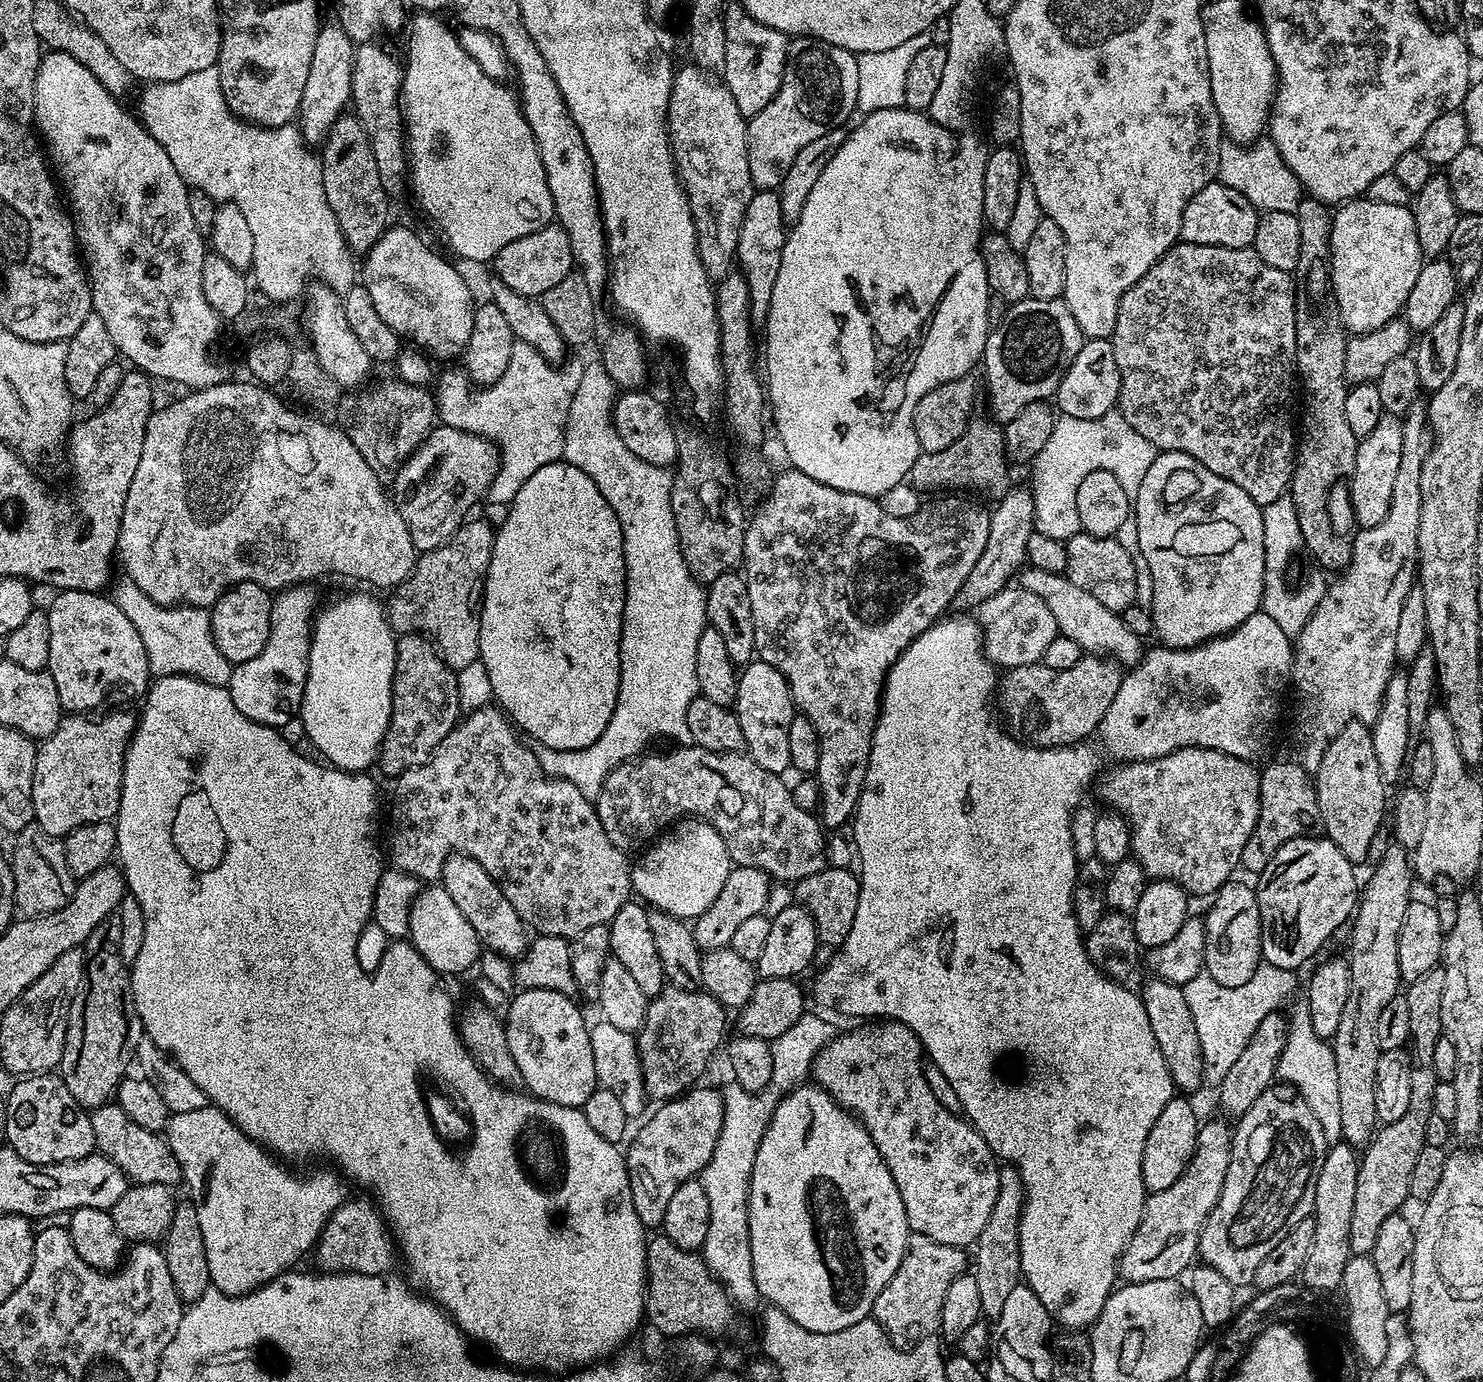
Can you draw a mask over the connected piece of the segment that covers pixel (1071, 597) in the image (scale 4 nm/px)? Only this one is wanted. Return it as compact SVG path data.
M1031 566L1021 567L1018 573L1019 587L1030 590L1030 594L1038 594L1046 606L1050 606L1050 614L1054 614L1056 631L1066 638L1074 638L1085 653L1095 654L1101 658L1111 658L1121 666L1135 666L1142 659L1141 637L1132 633L1124 625L1123 615L1110 610L1090 590L1082 590L1082 586L1074 586L1067 575L1050 570L1038 570Z

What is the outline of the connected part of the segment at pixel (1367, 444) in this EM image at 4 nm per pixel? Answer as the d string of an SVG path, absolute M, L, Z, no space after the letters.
M1386 414L1378 418L1378 426L1374 426L1370 434L1359 437L1352 475L1352 509L1360 528L1378 526L1378 522L1386 518L1386 510L1390 510L1390 497L1394 495L1394 481L1402 459L1403 425L1401 417Z

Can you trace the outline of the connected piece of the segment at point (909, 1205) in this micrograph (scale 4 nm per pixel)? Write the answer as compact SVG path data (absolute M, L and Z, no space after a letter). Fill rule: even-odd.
M884 1018L879 1022L864 1022L861 1024L864 1024L861 1028L852 1028L849 1032L842 1033L841 1036L840 1033L833 1035L832 1040L822 1046L822 1050L816 1055L812 1063L811 1079L819 1087L825 1088L837 1104L841 1104L845 1110L851 1112L864 1125L864 1128L870 1134L870 1138L874 1138L874 1146L878 1146L878 1154L882 1154L882 1158L894 1178L894 1186L898 1186L902 1206L908 1215L909 1229L930 1238L934 1242L942 1242L946 1246L967 1249L969 1246L975 1245L977 1238L982 1234L982 1229L986 1227L986 1221L990 1219L990 1210L994 1210L994 1198L998 1198L998 1190L1000 1189L1001 1165L998 1163L996 1155L990 1150L990 1146L986 1146L982 1134L978 1134L978 1130L973 1128L963 1115L944 1109L941 1103L934 1098L933 1091L930 1090L930 1086L927 1085L924 1077L926 1053L920 1047L920 1039L907 1026L898 1023L897 1020Z

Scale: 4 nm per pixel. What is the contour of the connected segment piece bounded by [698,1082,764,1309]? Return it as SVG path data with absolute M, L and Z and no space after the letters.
M729 1082L722 1088L722 1130L718 1134L718 1142L714 1142L714 1154L710 1154L710 1162L706 1162L698 1177L710 1205L710 1227L706 1230L702 1255L706 1266L723 1284L737 1309L752 1308L762 1300L754 1282L754 1262L750 1262L748 1195L754 1158L764 1132L760 1129L760 1114L752 1112L752 1104L748 1098L744 1098L746 1093L748 1091L735 1082Z

